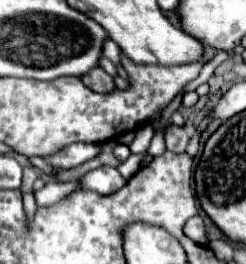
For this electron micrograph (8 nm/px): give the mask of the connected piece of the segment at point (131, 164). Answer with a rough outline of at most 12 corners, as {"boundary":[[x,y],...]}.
{"boundary":[[131,154],[117,167],[129,180],[139,171],[144,155]]}

